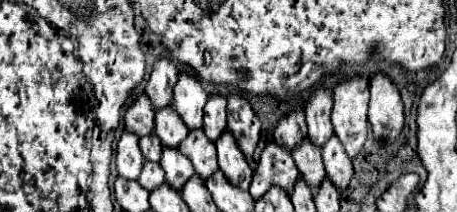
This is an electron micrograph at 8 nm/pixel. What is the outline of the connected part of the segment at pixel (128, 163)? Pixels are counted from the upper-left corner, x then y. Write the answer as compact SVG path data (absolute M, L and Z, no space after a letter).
M124 131L118 141L118 149L116 149L118 177L136 181L138 175L142 173L142 167L144 167L144 159L142 159L142 153L138 147L138 137Z

